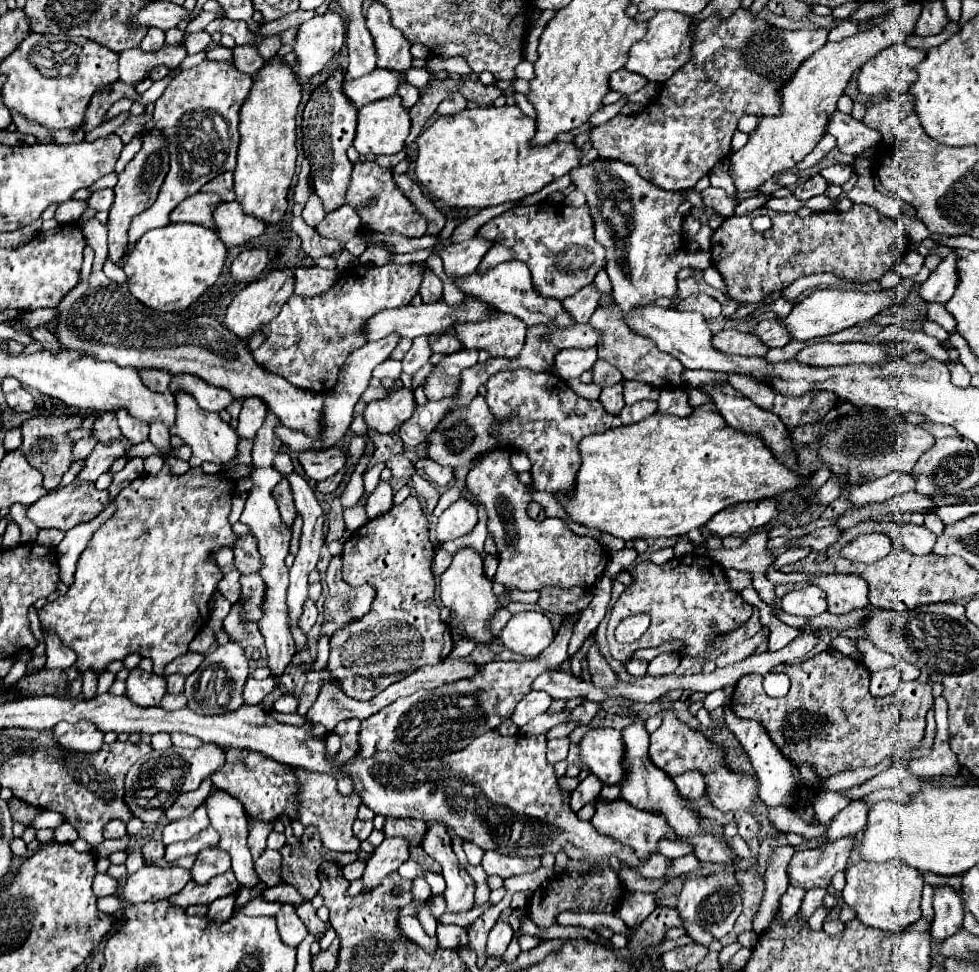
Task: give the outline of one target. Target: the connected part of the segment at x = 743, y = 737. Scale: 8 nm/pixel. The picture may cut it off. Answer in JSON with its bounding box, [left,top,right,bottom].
[723,707,795,807]

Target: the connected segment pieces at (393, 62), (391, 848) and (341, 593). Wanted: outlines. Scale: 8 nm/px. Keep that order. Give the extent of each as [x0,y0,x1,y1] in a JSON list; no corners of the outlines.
[[367,1,411,71],[361,837,409,891],[321,555,373,635]]

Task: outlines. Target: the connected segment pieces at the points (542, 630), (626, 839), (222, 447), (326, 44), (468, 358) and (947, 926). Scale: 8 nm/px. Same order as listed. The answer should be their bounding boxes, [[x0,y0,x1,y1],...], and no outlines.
[[499,611,555,659],[591,799,673,855],[171,393,239,467],[293,13,343,81],[425,349,477,401],[931,885,963,955]]

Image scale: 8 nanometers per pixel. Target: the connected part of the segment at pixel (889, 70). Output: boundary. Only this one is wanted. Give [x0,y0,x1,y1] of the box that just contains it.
[857,43,925,95]

